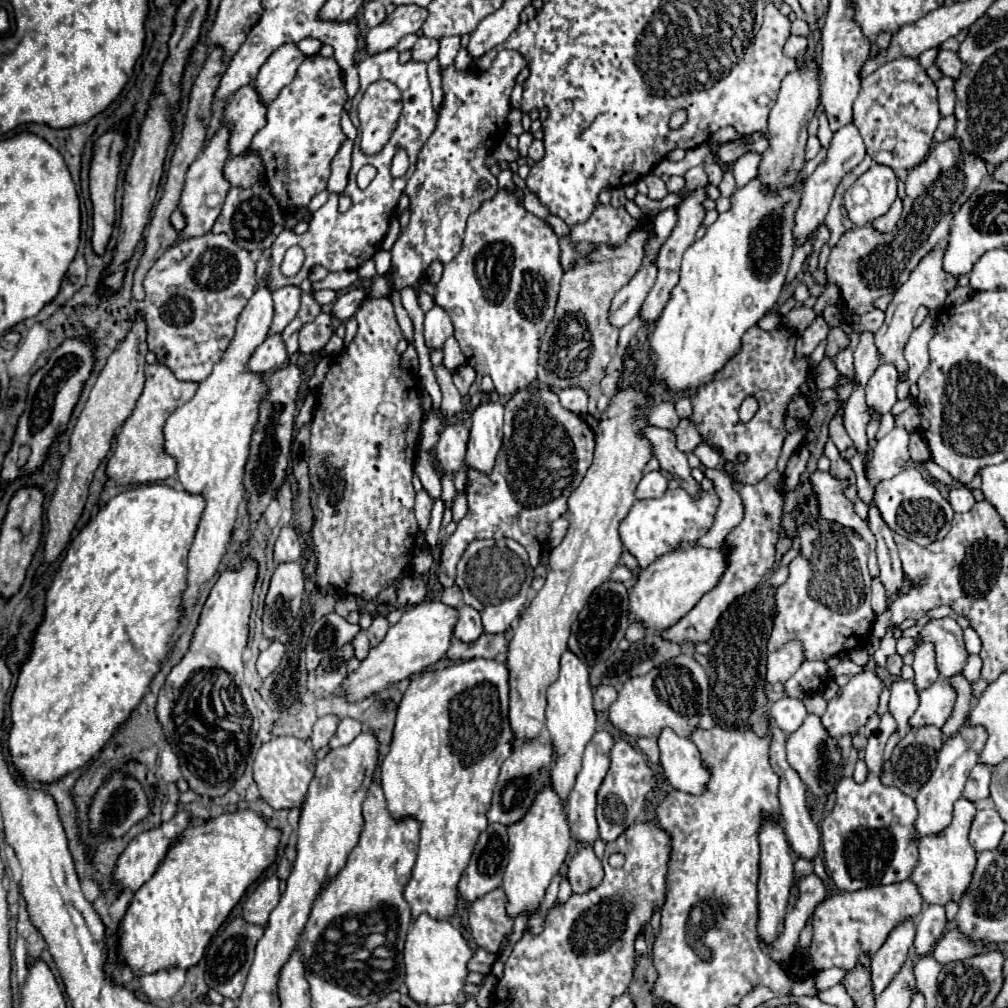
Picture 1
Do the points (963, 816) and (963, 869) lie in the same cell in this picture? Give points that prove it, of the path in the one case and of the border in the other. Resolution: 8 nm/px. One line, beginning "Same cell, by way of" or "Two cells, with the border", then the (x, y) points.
Same cell, by way of (961, 843)

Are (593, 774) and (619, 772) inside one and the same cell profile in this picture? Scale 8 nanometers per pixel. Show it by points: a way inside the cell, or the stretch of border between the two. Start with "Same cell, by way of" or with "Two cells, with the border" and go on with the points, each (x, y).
Two cells, with the border (600, 839), (599, 825), (596, 817), (597, 794), (609, 771), (609, 752), (615, 741)

